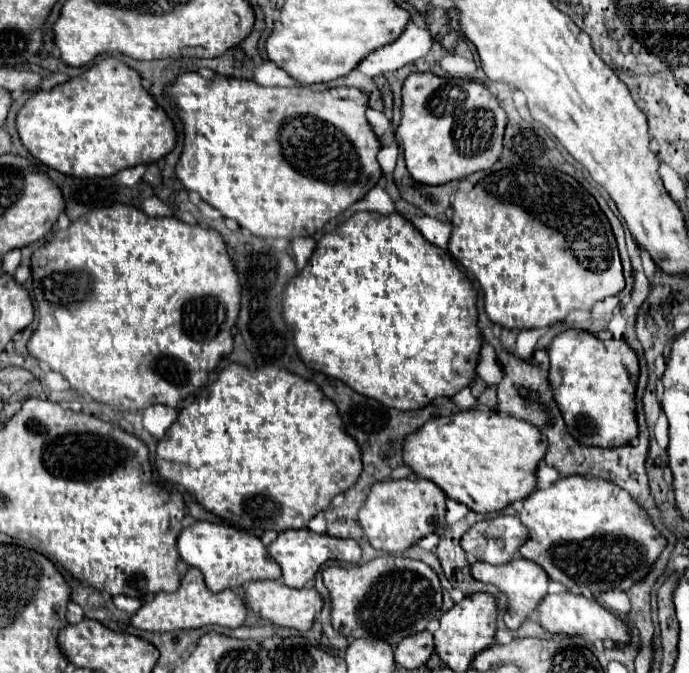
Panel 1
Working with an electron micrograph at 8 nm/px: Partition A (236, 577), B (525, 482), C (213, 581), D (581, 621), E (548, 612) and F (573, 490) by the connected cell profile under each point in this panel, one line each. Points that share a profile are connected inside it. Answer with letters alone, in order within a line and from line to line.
A C
B
D E
F

